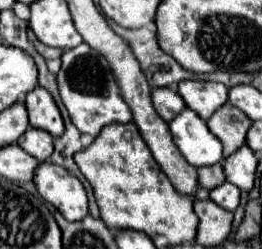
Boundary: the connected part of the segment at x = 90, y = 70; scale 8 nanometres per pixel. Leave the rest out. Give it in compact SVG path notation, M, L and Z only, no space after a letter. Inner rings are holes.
M81 43L75 49L67 49L63 53L63 65L61 65L61 71L57 73L57 85L59 85L61 101L65 103L71 121L81 133L89 133L97 137L99 131L109 123L131 121L131 109L121 99L119 87L113 79L113 73L107 61L85 43Z

